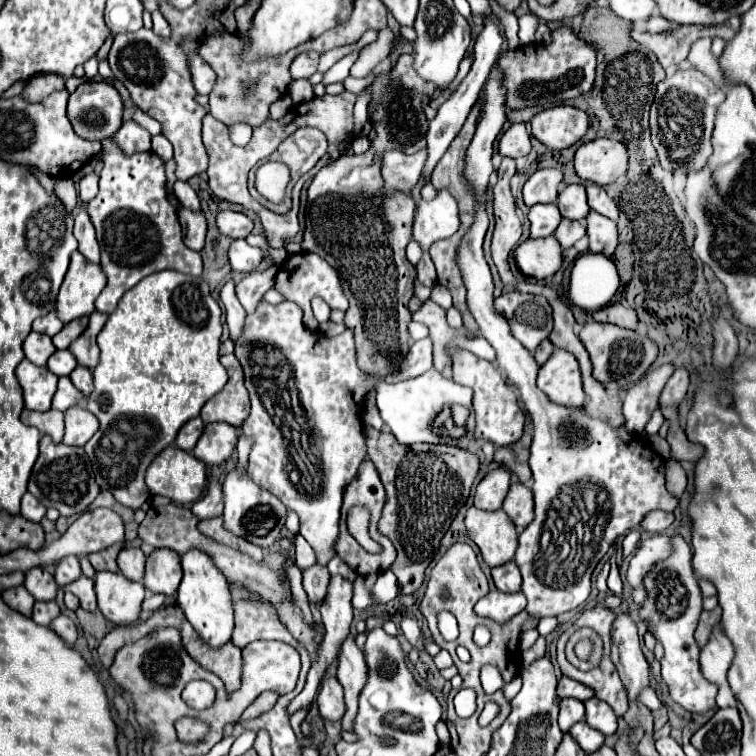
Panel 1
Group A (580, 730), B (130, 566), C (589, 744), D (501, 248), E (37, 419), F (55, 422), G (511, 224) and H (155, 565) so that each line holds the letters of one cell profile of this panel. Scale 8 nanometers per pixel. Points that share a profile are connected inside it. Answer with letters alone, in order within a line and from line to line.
A C
B
D G
E F
H

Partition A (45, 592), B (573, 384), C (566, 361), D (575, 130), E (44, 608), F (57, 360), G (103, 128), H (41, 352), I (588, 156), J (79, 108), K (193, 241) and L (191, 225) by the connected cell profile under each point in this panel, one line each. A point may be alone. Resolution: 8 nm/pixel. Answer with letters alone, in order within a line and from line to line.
A
B C
D
E
F
G J
H
I
K L

